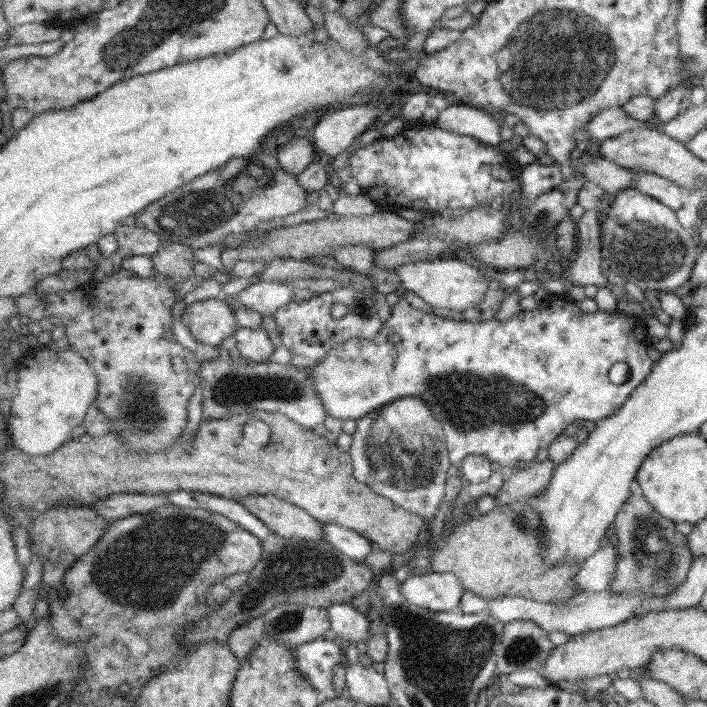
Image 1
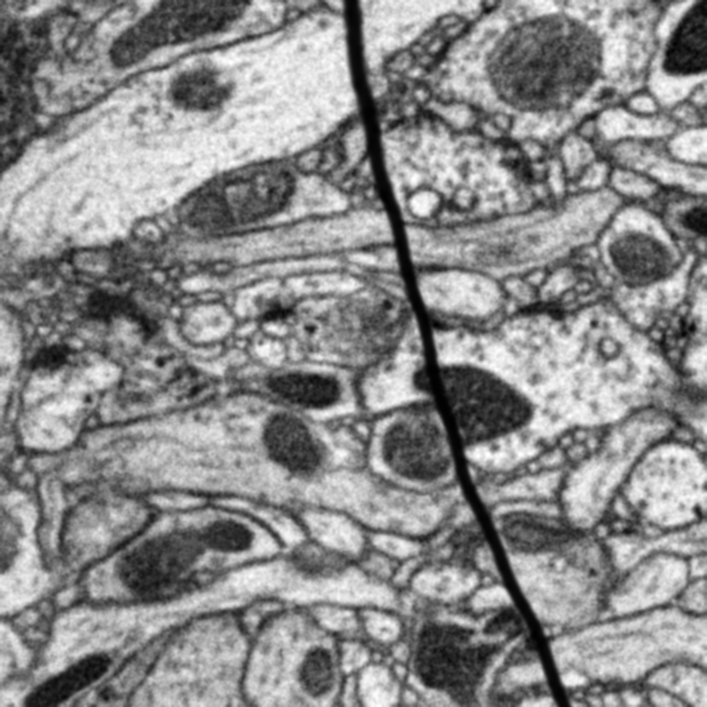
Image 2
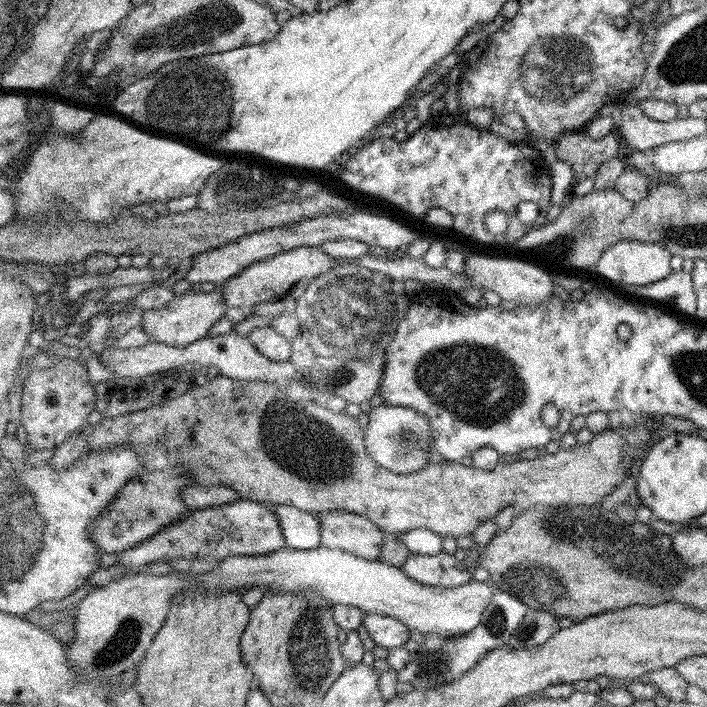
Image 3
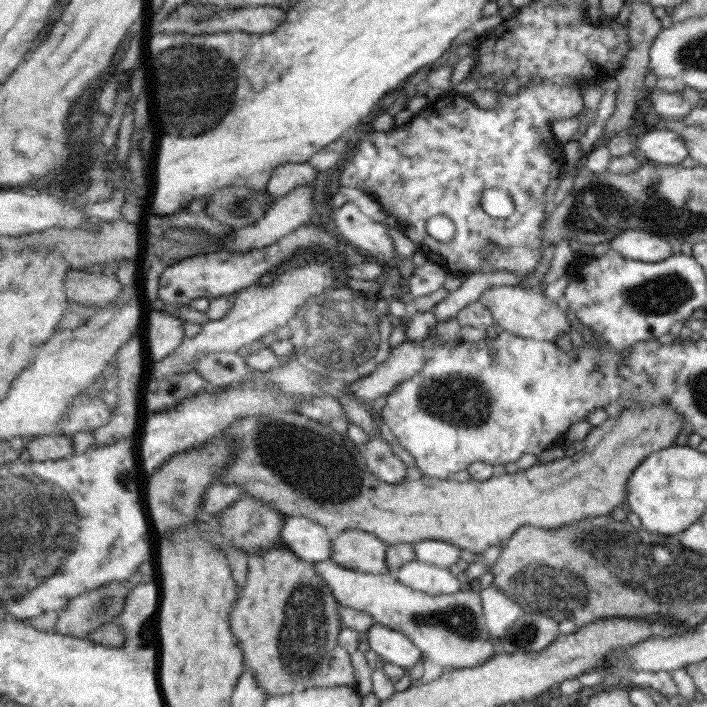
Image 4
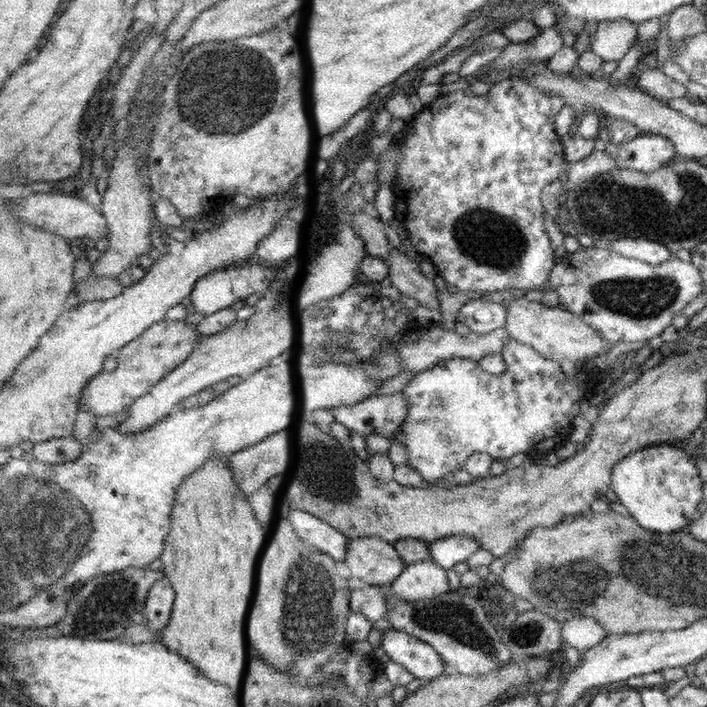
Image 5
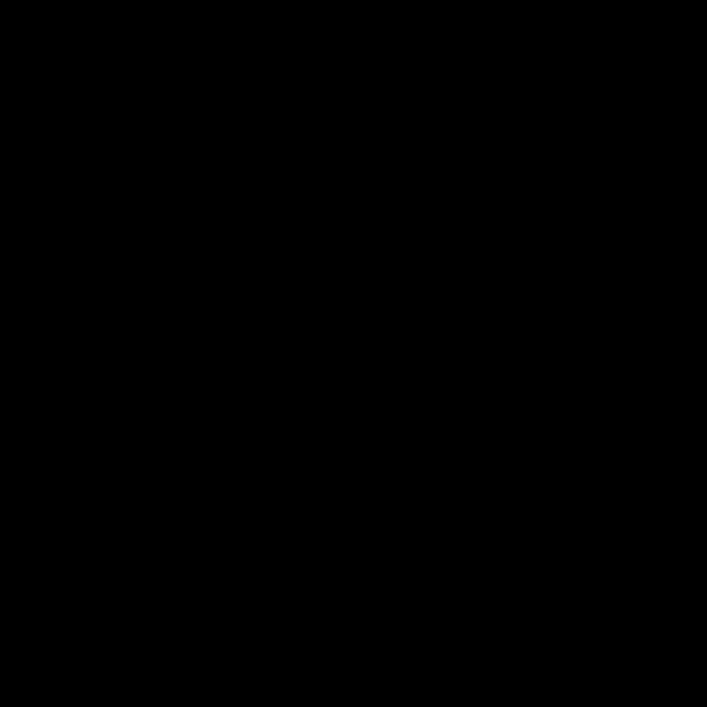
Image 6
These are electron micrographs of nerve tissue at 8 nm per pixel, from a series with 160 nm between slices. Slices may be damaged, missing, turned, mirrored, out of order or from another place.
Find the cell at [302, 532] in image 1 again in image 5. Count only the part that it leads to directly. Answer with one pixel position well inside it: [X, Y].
[377, 561]

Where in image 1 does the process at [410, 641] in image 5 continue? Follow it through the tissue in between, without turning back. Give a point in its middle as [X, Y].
[353, 626]

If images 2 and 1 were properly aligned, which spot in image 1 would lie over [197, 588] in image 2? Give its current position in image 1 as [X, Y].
[190, 590]

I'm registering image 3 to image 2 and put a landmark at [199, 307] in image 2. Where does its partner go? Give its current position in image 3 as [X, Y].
[194, 297]

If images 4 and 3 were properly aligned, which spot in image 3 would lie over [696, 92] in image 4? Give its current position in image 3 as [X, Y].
[695, 101]

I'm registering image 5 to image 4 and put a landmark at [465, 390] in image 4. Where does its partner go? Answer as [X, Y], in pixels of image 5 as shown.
[456, 388]

